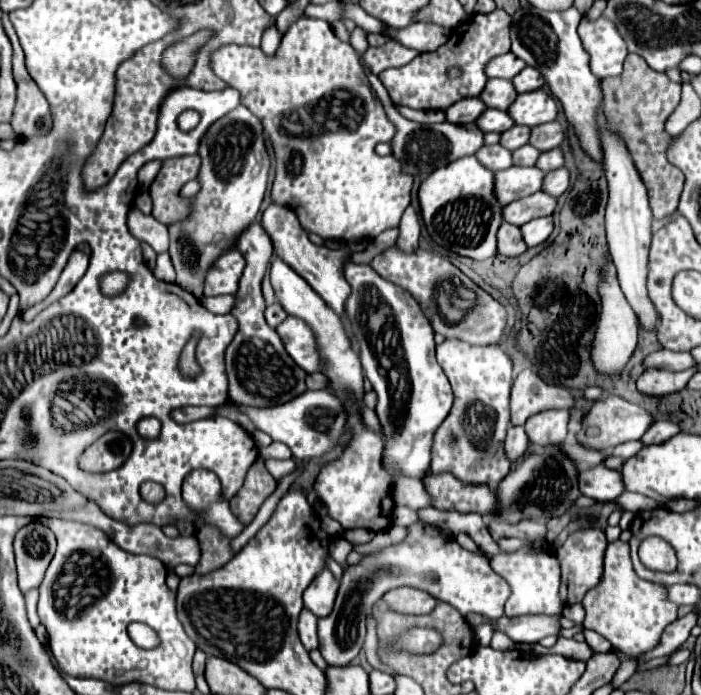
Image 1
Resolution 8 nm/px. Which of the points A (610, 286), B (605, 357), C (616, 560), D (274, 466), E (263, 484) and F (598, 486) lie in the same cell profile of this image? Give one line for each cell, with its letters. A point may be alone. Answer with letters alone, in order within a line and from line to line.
A B
C
D
E
F

